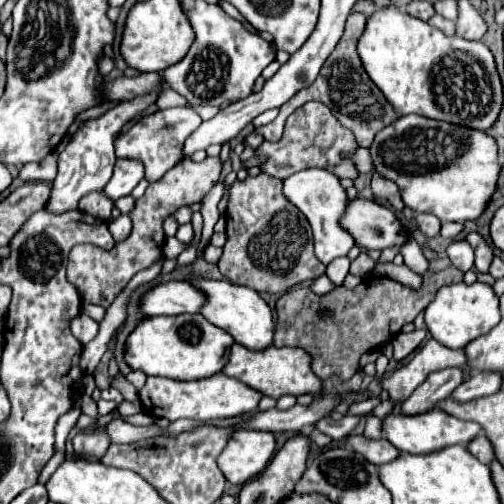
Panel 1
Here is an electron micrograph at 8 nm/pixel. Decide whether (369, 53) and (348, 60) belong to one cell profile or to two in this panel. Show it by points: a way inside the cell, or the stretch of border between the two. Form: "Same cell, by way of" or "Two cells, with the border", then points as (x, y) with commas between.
Two cells, with the border (367, 18), (364, 31), (358, 38), (355, 47), (356, 52), (360, 57), (365, 73), (378, 86), (386, 100), (390, 102), (400, 116)

